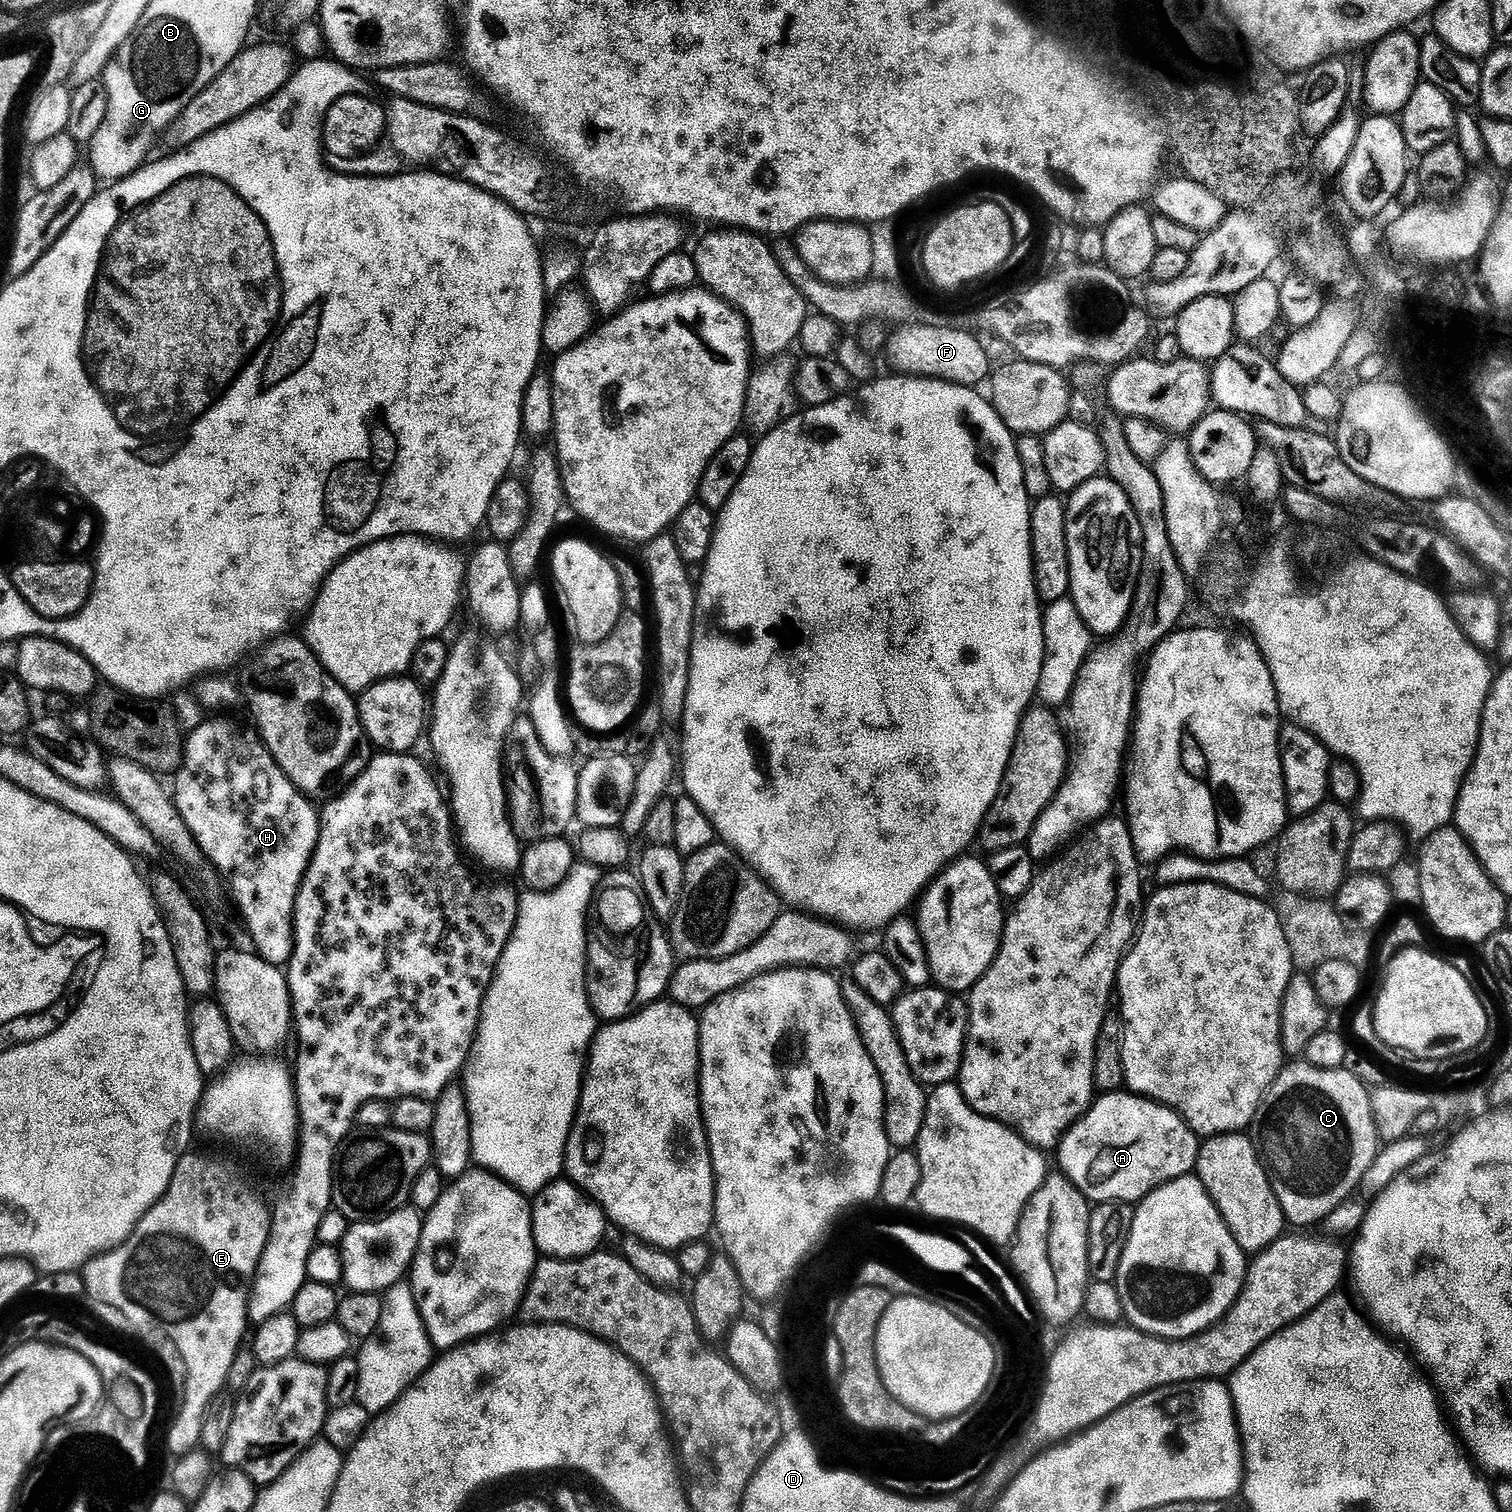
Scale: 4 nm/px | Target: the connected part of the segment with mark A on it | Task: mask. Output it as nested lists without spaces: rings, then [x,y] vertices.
[[[1128,1090],[1105,1092],[1060,1141],[1058,1168],[1090,1202],[1135,1205],[1155,1188],[1189,1175],[1196,1167],[1200,1146],[1201,1141],[1188,1123],[1165,1104],[1157,1104],[1155,1100],[1147,1100]]]

